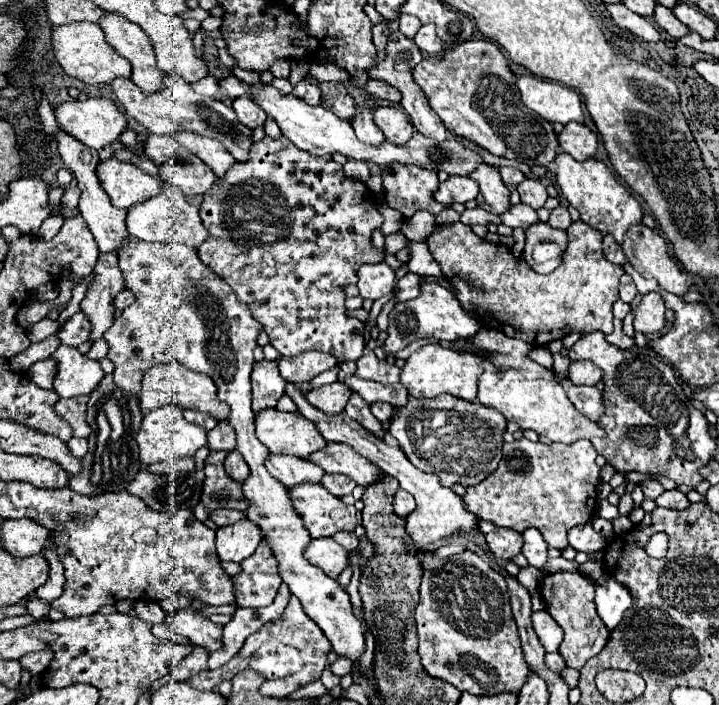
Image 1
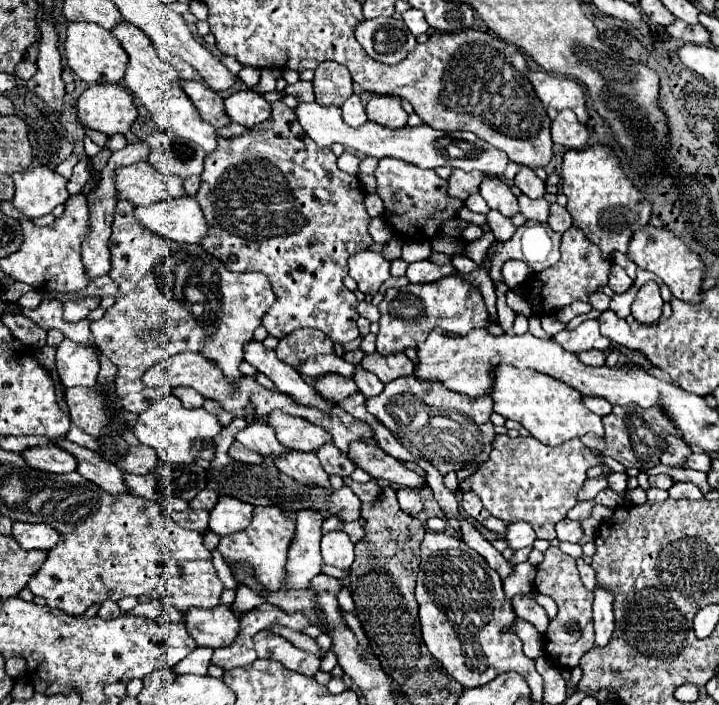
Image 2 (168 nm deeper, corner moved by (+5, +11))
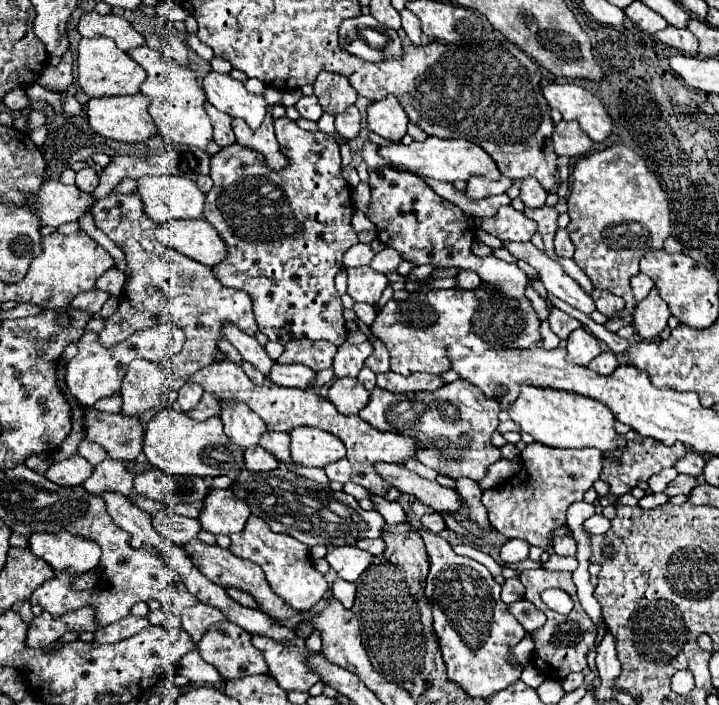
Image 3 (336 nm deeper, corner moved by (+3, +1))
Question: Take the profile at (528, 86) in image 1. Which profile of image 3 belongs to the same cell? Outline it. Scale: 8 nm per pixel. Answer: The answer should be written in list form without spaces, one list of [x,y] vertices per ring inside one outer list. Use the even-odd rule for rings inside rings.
[[[552,83],[544,87],[544,97],[566,121],[578,121],[594,142],[602,143],[612,133],[612,117],[604,103],[588,89],[574,83]]]

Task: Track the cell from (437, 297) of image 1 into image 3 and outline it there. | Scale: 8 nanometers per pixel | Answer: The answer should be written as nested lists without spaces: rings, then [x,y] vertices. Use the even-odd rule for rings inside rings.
[[[430,289],[418,299],[388,301],[370,329],[388,347],[390,369],[400,375],[412,375],[416,371],[450,371],[450,359],[444,351],[452,343],[462,343],[466,347],[482,343],[482,349],[532,349],[542,341],[540,323],[526,297],[518,301],[514,297],[504,297],[500,291],[484,289],[482,301],[476,291]]]

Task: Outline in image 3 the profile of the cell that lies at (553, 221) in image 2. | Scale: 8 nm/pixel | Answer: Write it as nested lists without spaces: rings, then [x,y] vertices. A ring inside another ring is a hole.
[[[560,229],[556,233],[556,237],[554,237],[554,251],[556,251],[558,257],[568,257],[568,259],[574,257],[574,243],[570,241],[566,229]]]

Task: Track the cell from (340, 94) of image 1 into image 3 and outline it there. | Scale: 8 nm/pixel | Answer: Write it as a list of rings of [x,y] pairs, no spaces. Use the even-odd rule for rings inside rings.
[[[320,73],[314,81],[314,95],[318,97],[322,109],[326,113],[336,115],[338,111],[346,111],[346,107],[354,105],[358,93],[356,89],[348,83],[344,75],[338,73]]]

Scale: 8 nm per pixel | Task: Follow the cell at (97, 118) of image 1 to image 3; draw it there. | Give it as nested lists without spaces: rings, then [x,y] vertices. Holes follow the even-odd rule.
[[[138,93],[134,97],[98,97],[98,99],[90,99],[86,105],[86,113],[88,113],[88,121],[90,127],[94,127],[94,131],[98,131],[100,135],[108,137],[108,139],[116,139],[116,141],[126,141],[126,143],[138,143],[138,141],[146,141],[152,135],[158,133],[154,119],[148,113],[148,97]]]

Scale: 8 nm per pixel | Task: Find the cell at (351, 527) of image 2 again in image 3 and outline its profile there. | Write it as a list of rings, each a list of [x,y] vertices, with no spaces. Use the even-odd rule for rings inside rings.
[[[362,539],[358,541],[358,547],[364,551],[370,551],[372,555],[380,555],[386,549],[386,543],[382,539]]]

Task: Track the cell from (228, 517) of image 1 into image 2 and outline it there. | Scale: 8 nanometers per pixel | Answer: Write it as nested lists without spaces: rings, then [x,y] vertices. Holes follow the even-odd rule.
[[[204,489],[190,501],[190,509],[206,509],[206,511],[210,511],[216,503],[218,503],[218,493],[212,493],[212,491]]]

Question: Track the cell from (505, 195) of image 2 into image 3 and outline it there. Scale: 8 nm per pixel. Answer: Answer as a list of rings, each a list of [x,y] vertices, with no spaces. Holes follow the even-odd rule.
[[[512,205],[500,207],[498,215],[492,218],[474,218],[474,224],[500,241],[530,241],[538,231],[538,223],[516,211]]]

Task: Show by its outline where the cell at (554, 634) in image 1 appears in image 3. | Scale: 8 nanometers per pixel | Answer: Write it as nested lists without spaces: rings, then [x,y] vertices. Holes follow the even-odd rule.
[[[522,599],[522,601],[516,601],[516,603],[510,603],[508,605],[508,611],[518,619],[518,623],[530,633],[530,631],[534,631],[534,629],[538,629],[538,627],[542,627],[542,623],[546,621],[546,615],[540,611],[540,609],[536,609],[530,601],[526,601],[526,599]]]

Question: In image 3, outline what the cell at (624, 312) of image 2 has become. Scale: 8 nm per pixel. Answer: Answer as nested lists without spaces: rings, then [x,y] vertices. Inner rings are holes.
[[[614,145],[614,147],[602,149],[598,153],[580,157],[576,161],[574,171],[572,171],[572,187],[570,187],[568,203],[570,203],[568,233],[576,245],[576,253],[574,253],[576,265],[590,277],[590,281],[596,289],[606,289],[612,295],[622,297],[628,303],[626,309],[622,311],[622,315],[626,315],[634,307],[630,279],[634,275],[638,275],[640,259],[646,255],[646,251],[662,249],[664,241],[672,233],[670,209],[668,209],[664,189],[660,187],[658,179],[648,171],[644,159],[638,153],[634,153],[632,149],[628,149],[624,145]]]

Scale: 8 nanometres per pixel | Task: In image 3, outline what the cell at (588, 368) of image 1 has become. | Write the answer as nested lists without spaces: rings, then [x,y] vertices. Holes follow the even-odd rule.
[[[604,351],[604,353],[600,353],[598,357],[594,357],[588,367],[590,367],[592,371],[596,371],[596,373],[606,375],[606,373],[612,373],[612,371],[618,367],[618,361],[616,361],[616,355],[614,355],[612,351]]]

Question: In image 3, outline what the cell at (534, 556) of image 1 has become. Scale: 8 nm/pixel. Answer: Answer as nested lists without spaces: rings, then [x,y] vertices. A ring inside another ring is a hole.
[[[508,539],[502,545],[502,549],[500,549],[500,557],[508,565],[520,563],[520,561],[524,561],[528,557],[528,549],[530,549],[530,545],[526,541],[522,541],[522,539]]]

